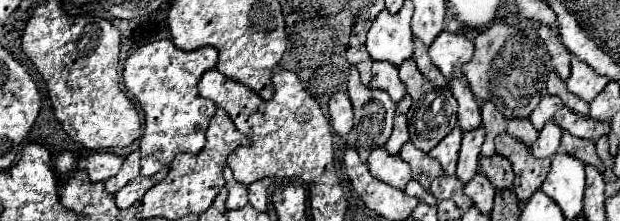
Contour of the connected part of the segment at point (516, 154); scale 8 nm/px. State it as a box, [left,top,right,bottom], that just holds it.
[495,134,549,202]

